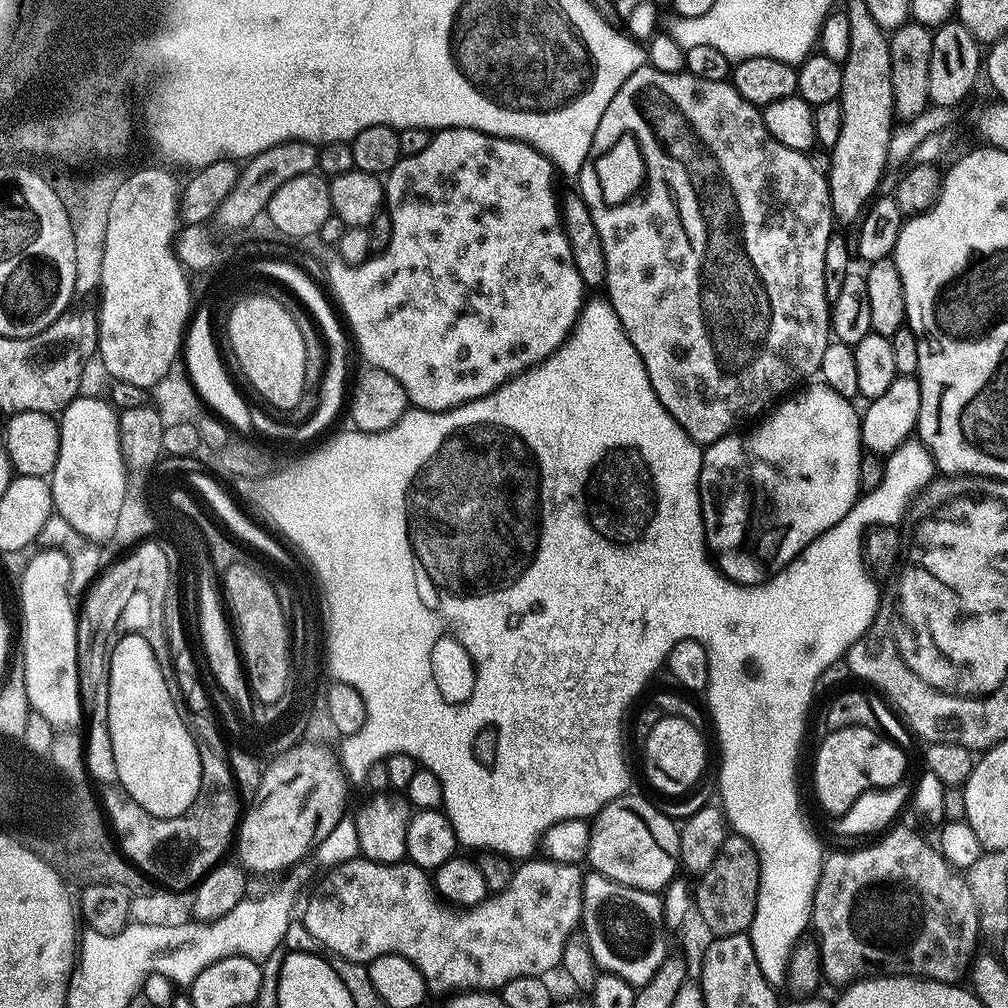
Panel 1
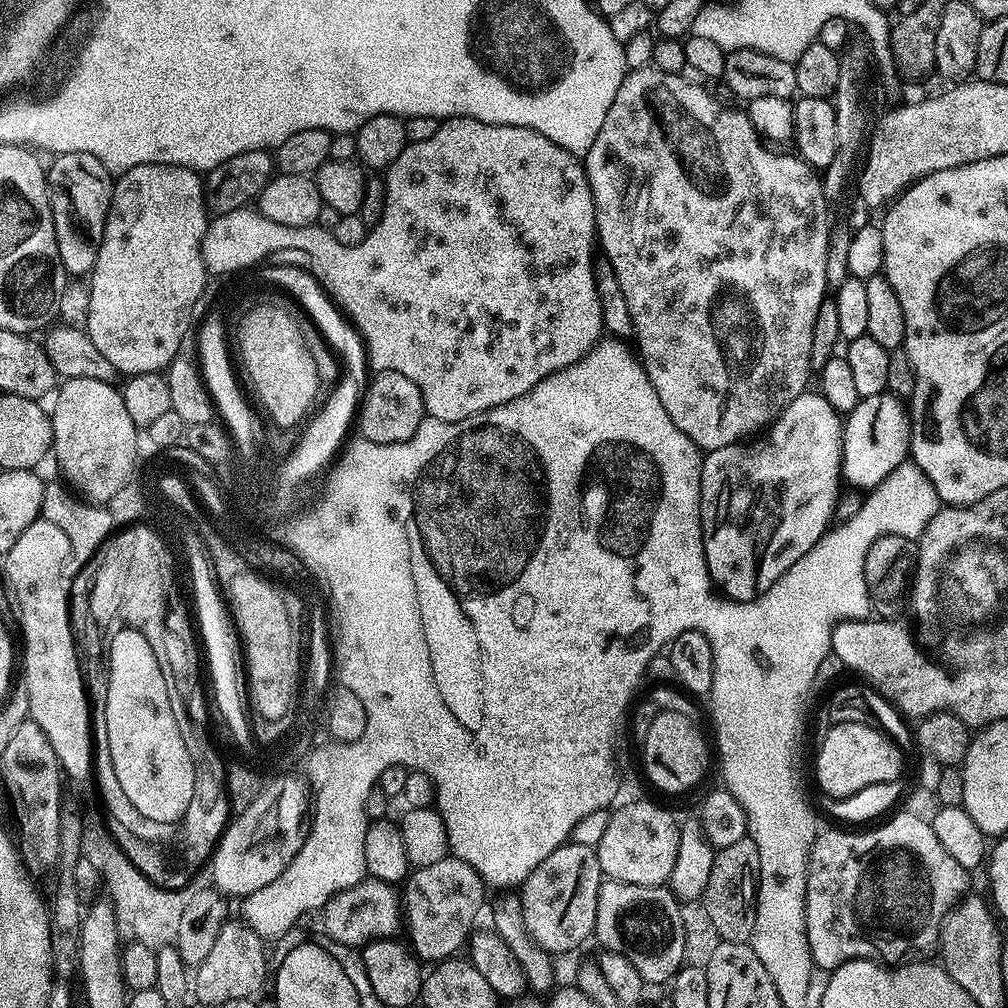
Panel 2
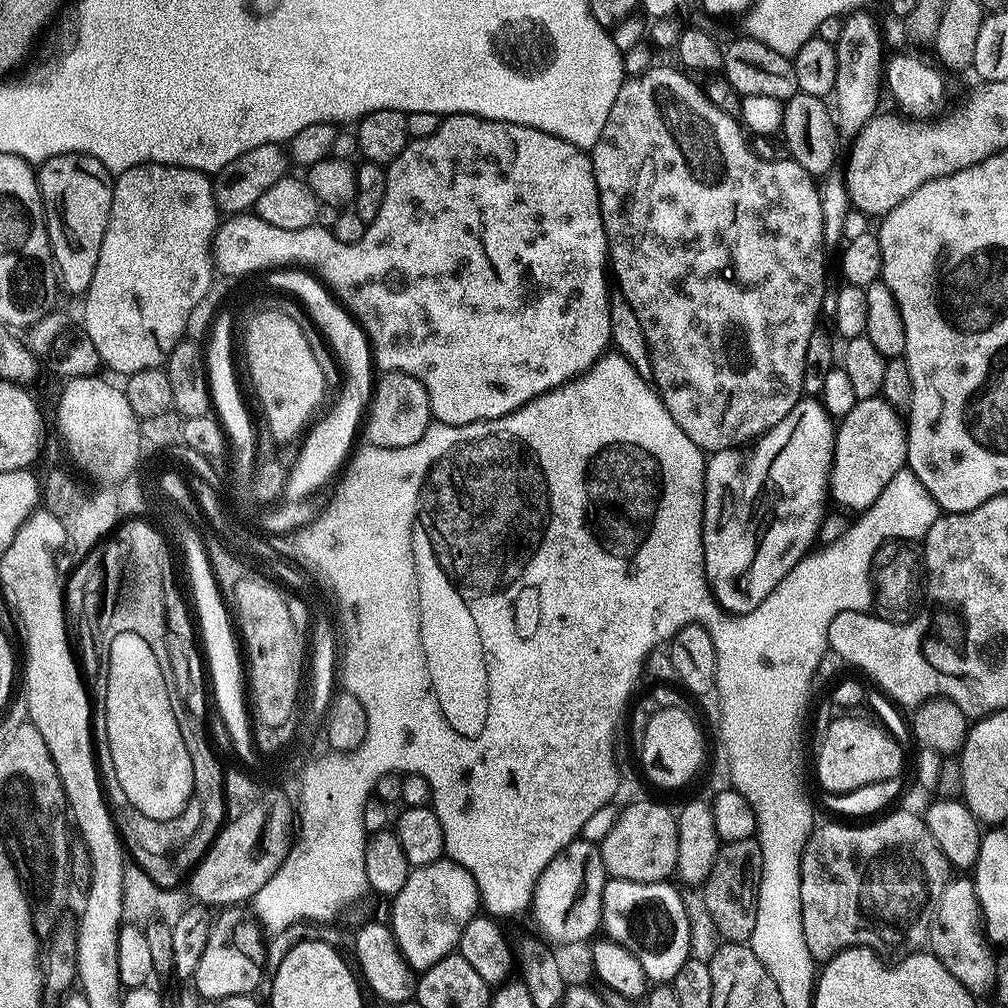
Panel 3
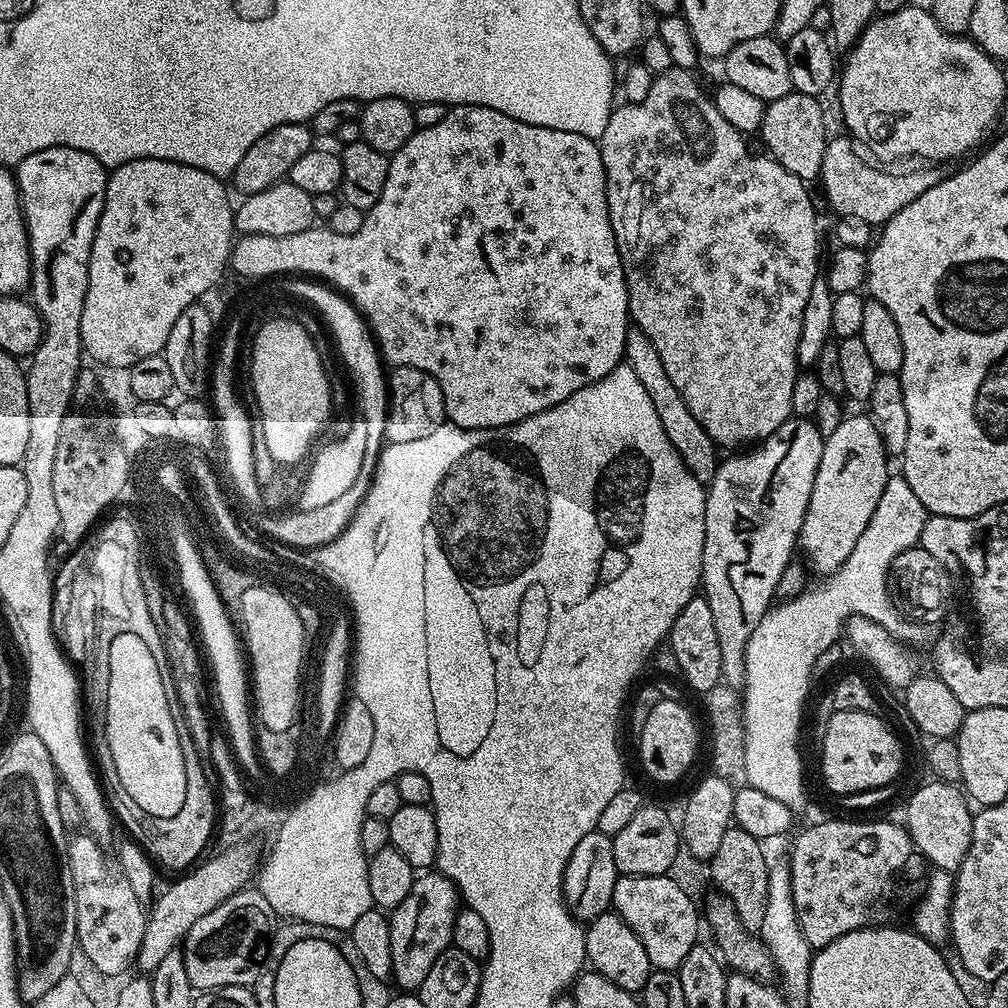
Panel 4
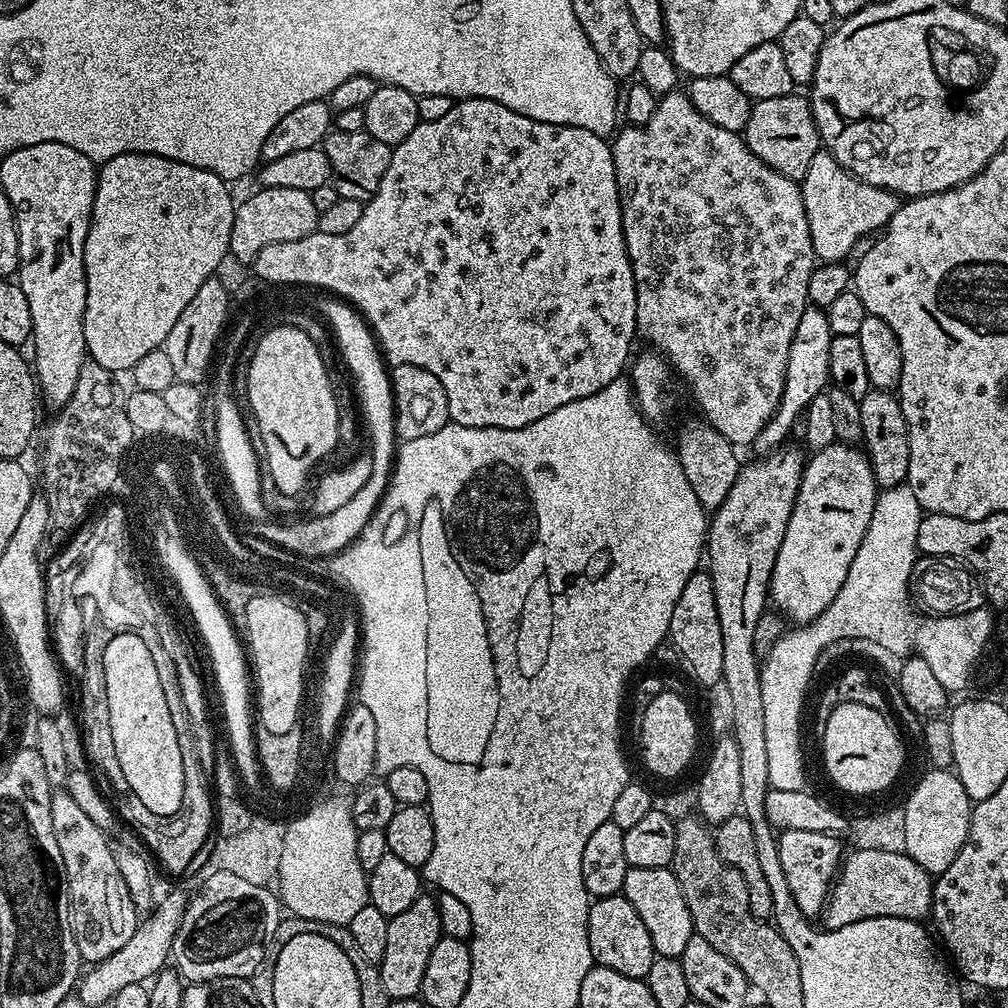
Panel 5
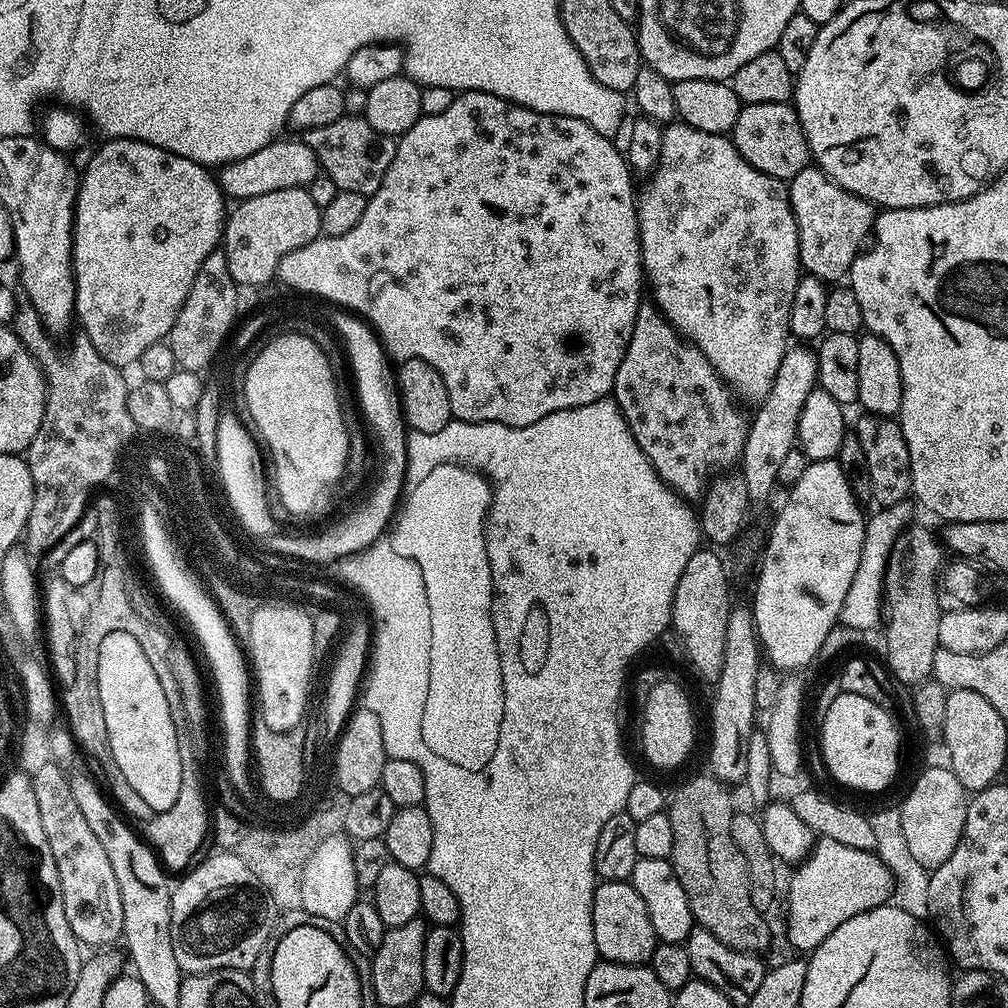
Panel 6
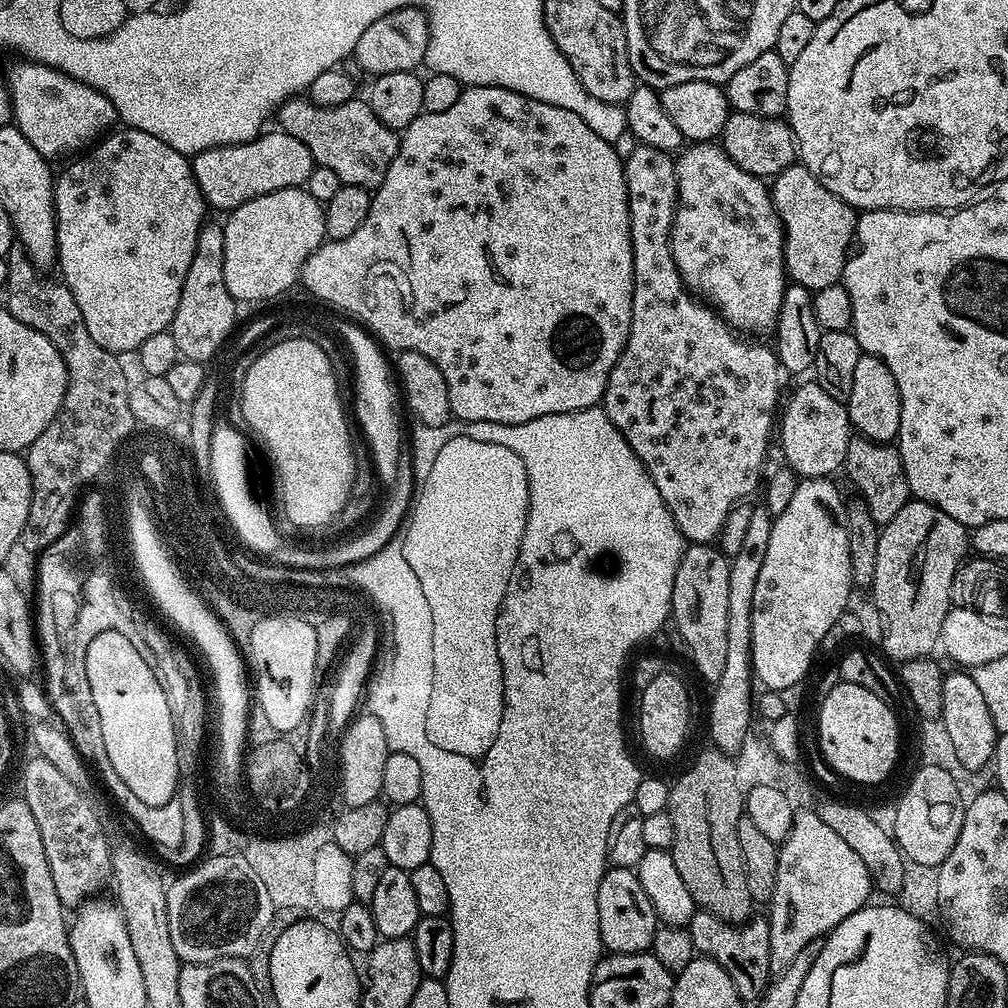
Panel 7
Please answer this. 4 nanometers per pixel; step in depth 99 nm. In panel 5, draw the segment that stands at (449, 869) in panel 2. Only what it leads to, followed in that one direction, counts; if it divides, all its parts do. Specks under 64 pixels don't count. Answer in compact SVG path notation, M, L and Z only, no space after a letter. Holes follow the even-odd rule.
M421 894L402 914L391 917L386 926L386 954L382 954L380 988L389 1001L414 1000L420 995L422 974L426 974L426 962L430 962L430 950L440 941L440 905L428 894Z

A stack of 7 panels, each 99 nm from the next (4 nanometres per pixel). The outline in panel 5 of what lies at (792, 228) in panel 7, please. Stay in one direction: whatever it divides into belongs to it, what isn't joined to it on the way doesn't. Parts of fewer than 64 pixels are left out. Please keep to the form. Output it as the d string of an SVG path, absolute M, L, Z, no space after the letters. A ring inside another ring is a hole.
M827 150L814 154L806 170L806 178L800 184L800 193L806 210L806 222L810 226L814 254L817 261L826 264L847 261L860 236L871 237L879 233L902 203L901 197L895 192L870 186L853 176Z

